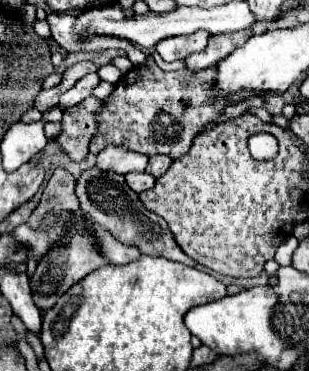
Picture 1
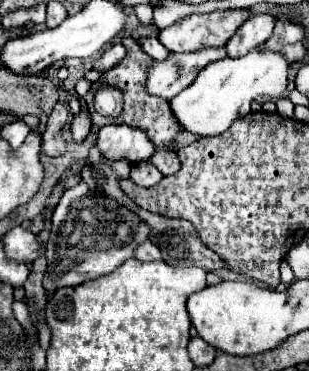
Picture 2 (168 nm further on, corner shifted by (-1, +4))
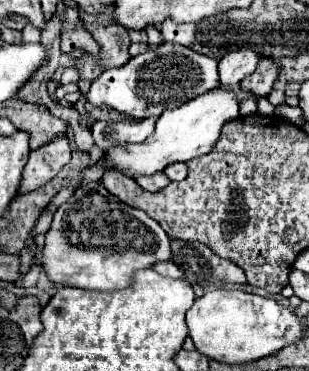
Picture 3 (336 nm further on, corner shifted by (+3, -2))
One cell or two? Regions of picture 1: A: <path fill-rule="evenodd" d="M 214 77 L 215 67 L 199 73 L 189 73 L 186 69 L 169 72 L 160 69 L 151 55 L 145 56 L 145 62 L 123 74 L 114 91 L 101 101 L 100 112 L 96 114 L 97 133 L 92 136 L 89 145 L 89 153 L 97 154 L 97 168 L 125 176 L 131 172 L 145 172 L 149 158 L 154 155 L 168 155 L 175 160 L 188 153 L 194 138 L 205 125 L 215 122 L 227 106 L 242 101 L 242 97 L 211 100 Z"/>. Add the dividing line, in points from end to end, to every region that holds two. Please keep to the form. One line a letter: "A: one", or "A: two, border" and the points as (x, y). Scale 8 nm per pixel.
A: two, border (96, 153), (108, 144), (118, 144), (134, 151), (142, 152), (149, 157)

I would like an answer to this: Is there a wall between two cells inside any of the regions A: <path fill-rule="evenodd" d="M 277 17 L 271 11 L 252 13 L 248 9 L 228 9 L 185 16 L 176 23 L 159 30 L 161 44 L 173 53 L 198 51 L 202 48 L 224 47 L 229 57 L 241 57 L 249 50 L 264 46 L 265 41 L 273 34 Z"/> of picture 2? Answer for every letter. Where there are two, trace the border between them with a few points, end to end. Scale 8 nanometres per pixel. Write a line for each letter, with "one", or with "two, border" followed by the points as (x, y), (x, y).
A: two, border (253, 13), (226, 41), (225, 45)

